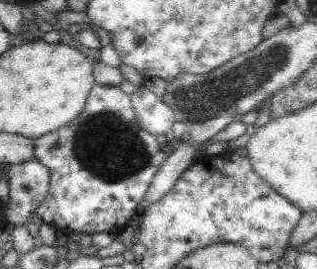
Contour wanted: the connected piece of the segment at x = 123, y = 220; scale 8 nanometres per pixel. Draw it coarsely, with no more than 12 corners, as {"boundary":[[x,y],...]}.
{"boundary":[[95,84],[34,139],[53,229],[119,235],[168,153]]}

